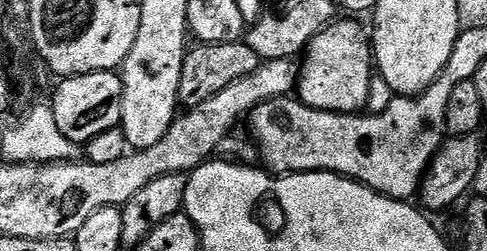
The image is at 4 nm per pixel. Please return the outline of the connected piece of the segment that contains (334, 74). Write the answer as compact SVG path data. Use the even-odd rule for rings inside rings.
M337 18L327 24L318 35L308 43L298 64L298 99L306 106L326 110L327 112L359 113L368 104L368 95L372 92L374 78L374 61L372 41L369 33L356 18Z

